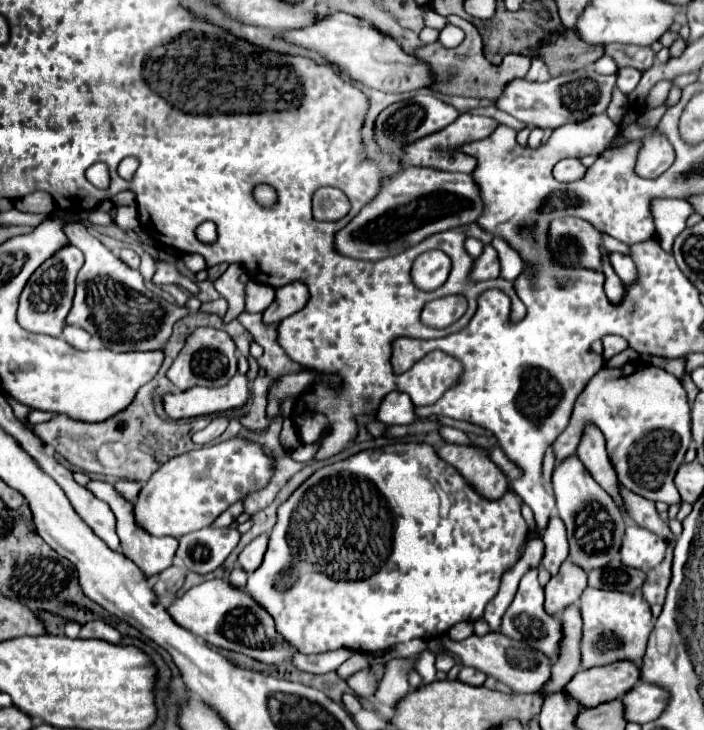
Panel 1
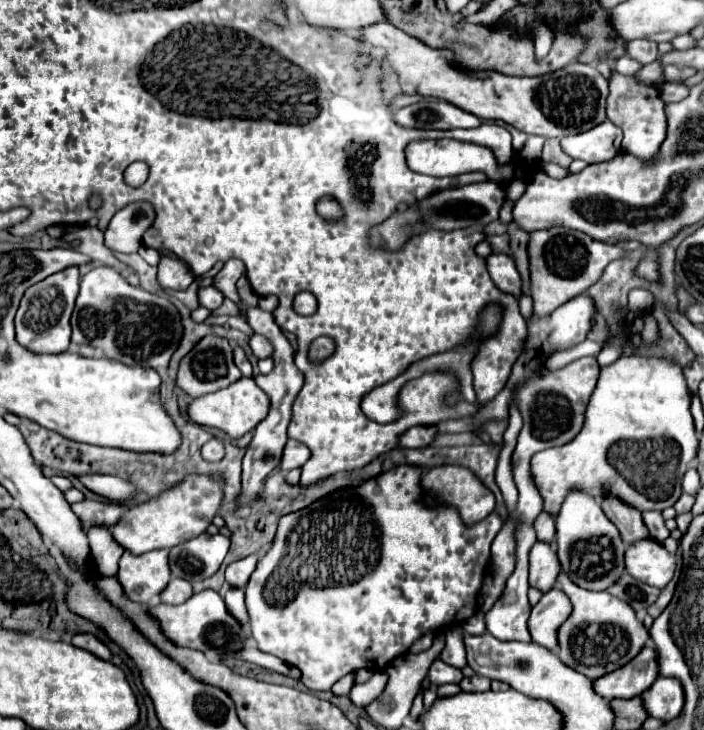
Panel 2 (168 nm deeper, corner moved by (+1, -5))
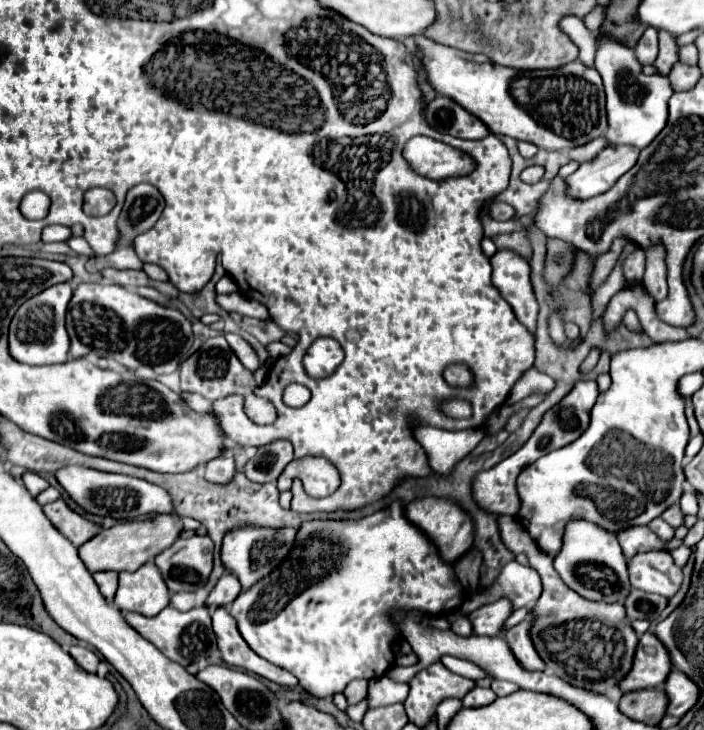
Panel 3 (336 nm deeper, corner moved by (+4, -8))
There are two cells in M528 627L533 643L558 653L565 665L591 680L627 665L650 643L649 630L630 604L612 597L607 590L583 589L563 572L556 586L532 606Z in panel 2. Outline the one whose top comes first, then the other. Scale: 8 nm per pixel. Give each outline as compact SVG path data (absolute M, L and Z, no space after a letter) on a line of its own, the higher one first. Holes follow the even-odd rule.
M560 572L556 586L565 591L573 604L570 617L558 631L558 656L571 669L575 669L588 679L599 679L627 665L646 644L650 643L649 630L645 628L642 620L639 620L631 605L612 597L607 590L583 589L563 572Z
M559 586L544 592L535 606L532 606L528 627L533 643L559 652L558 631L567 622L573 611L571 599Z

